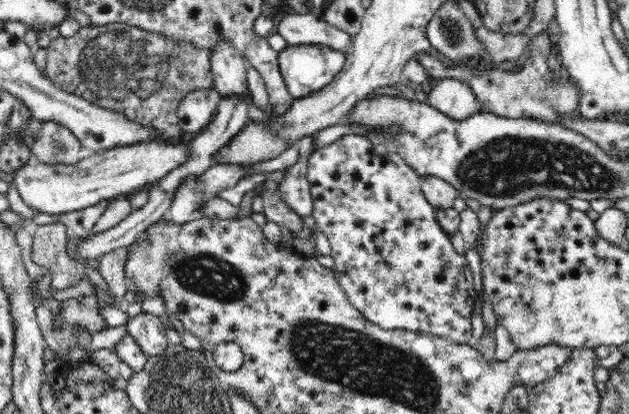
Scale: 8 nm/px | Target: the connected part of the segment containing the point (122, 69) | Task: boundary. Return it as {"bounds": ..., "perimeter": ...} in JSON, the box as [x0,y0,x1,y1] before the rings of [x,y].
{"bounds":[45,23,214,142],"perimeter":[[[126,23],[80,27],[72,37],[60,35],[47,46],[45,74],[56,87],[81,96],[100,108],[125,114],[142,126],[152,126],[164,142],[183,137],[176,108],[192,90],[214,88],[210,70],[210,51],[186,41],[174,41]]]}

